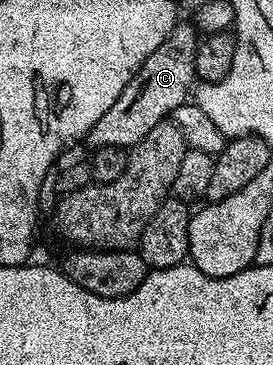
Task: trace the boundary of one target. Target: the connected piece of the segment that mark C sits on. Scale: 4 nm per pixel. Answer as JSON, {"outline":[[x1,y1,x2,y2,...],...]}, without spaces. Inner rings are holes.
{"outline":[[177,22,166,41,162,41,162,45,158,45,158,49,154,49,146,61,142,61,130,85,122,89,122,97,118,97,118,101,114,101,114,105,110,105,106,113,94,121,86,136,89,148,131,149,138,141,142,141,142,137,146,137,146,133,150,133,150,129,154,129,154,125,165,122,183,103,189,102,194,91,192,83,197,82,196,54,200,40,201,36,191,22]]}

